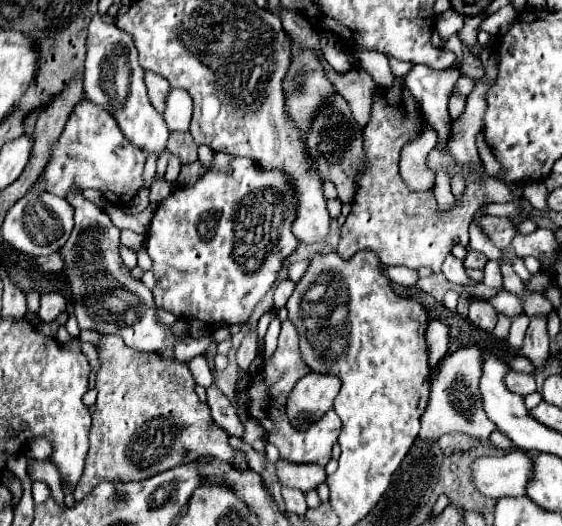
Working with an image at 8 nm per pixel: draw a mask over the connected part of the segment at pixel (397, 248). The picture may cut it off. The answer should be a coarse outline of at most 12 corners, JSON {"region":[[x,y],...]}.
{"region":[[395,81],[363,129],[365,167],[337,253],[441,271],[477,207],[513,199],[481,171],[441,215],[399,151],[423,125]]}

